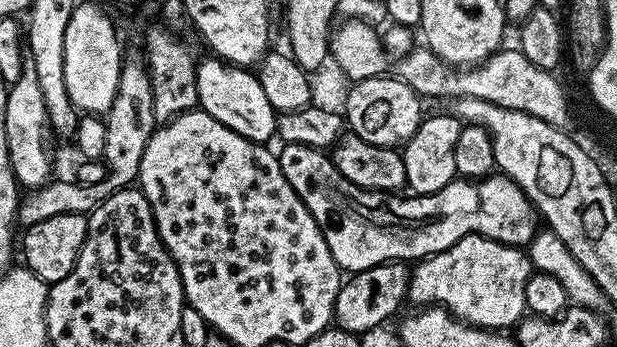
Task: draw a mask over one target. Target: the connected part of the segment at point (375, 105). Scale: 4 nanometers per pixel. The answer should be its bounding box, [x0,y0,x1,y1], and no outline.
[343,77,423,149]

